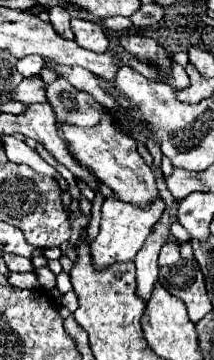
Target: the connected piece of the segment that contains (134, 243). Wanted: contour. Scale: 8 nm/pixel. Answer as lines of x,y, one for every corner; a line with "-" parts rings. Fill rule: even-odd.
107,197
101,207
101,231
91,245
93,267
97,271
103,271
113,263
131,261
137,255
137,251
141,249
143,241
147,239
147,233
151,233
151,225
155,225
155,221
159,221
163,211
165,211
165,203
161,199
157,199
153,205
149,205
145,209
139,209
135,205
119,201
115,197

